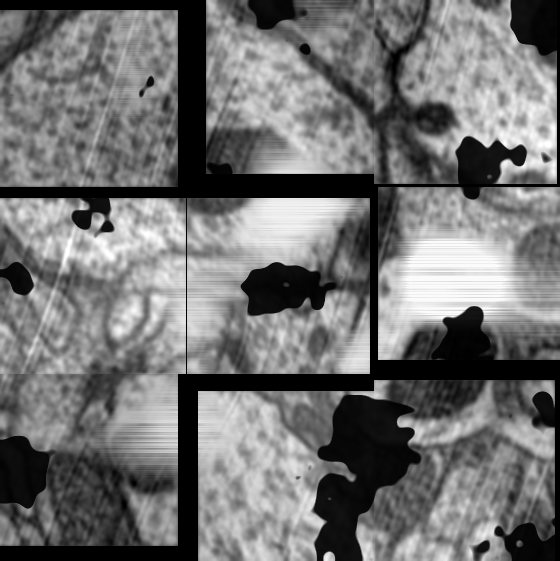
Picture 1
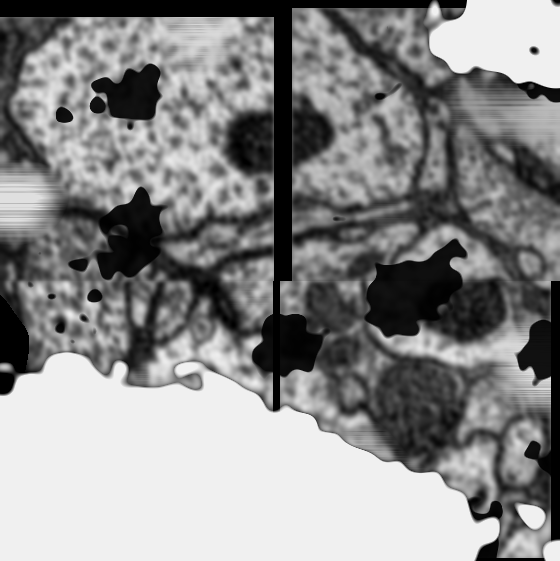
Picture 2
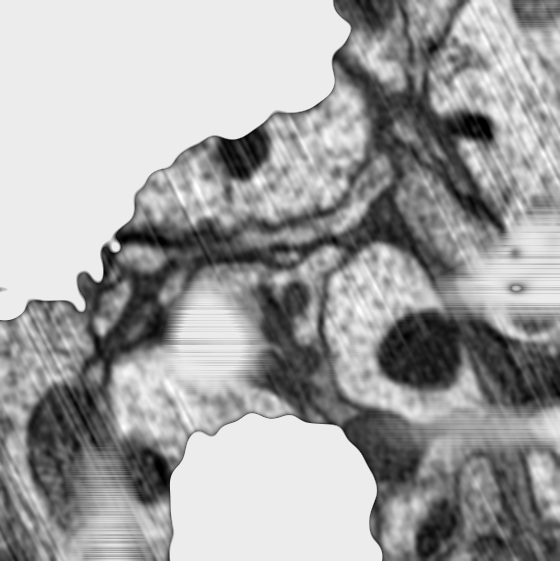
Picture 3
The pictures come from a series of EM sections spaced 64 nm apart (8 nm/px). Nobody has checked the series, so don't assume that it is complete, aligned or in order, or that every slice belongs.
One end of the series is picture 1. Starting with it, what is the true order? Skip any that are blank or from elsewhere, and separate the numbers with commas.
1, 2, 3

